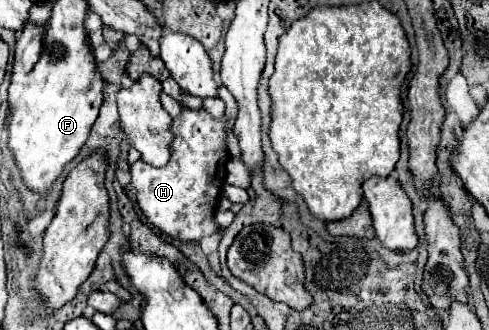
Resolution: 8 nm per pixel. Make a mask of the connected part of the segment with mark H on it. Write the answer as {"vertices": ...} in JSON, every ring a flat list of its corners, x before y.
{"vertices":[[182,108,182,114,174,118,172,122,174,132,174,144,172,144,172,156,170,162,162,168,154,168,150,164,144,164,138,160,132,164,132,184,138,190,138,206,146,214,148,222,166,232,172,238,178,240,202,240,204,236,212,236,216,226,216,204,222,196,222,186,226,178,226,162,228,162,228,148,226,148,226,136,224,136,224,116,214,120,204,108,200,110,188,110]]}

